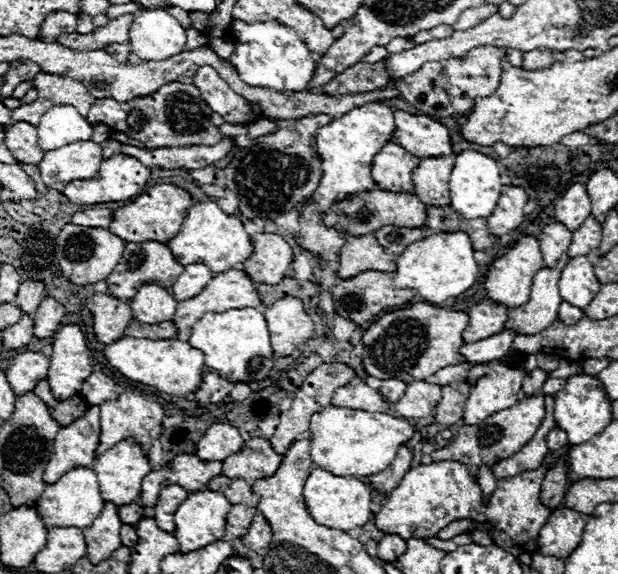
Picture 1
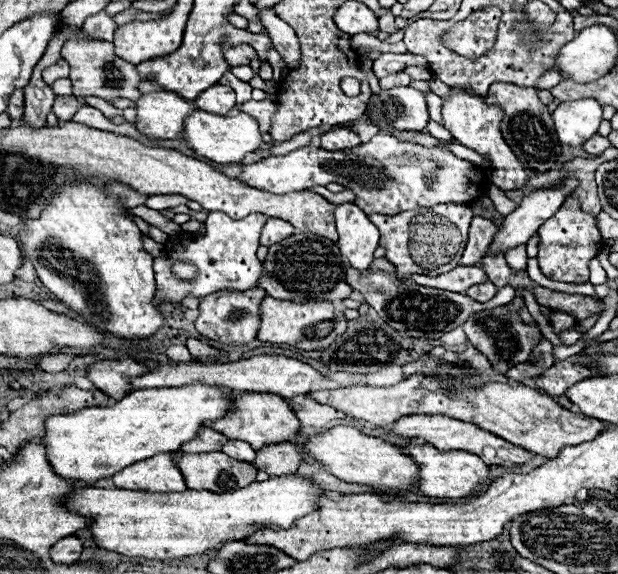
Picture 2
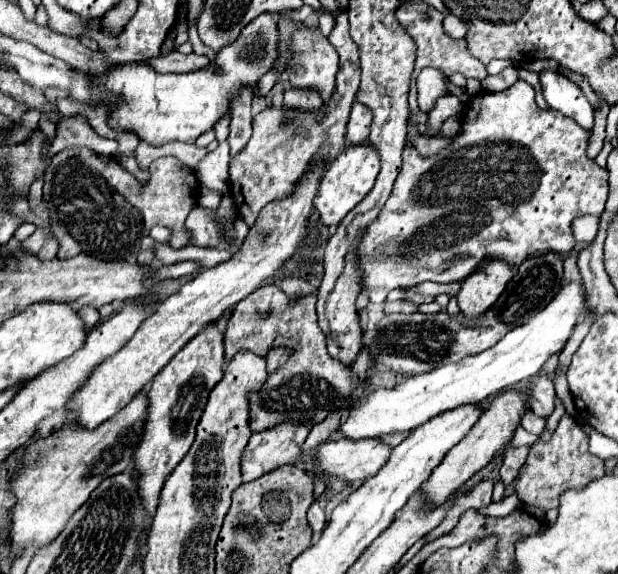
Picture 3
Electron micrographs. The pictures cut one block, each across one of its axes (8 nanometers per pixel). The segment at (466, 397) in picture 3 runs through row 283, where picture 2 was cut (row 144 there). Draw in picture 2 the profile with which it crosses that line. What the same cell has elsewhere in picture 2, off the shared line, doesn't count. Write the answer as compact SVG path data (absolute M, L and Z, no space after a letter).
M594 98L568 100L558 104L552 118L560 142L580 146L598 132L602 122L602 106Z

